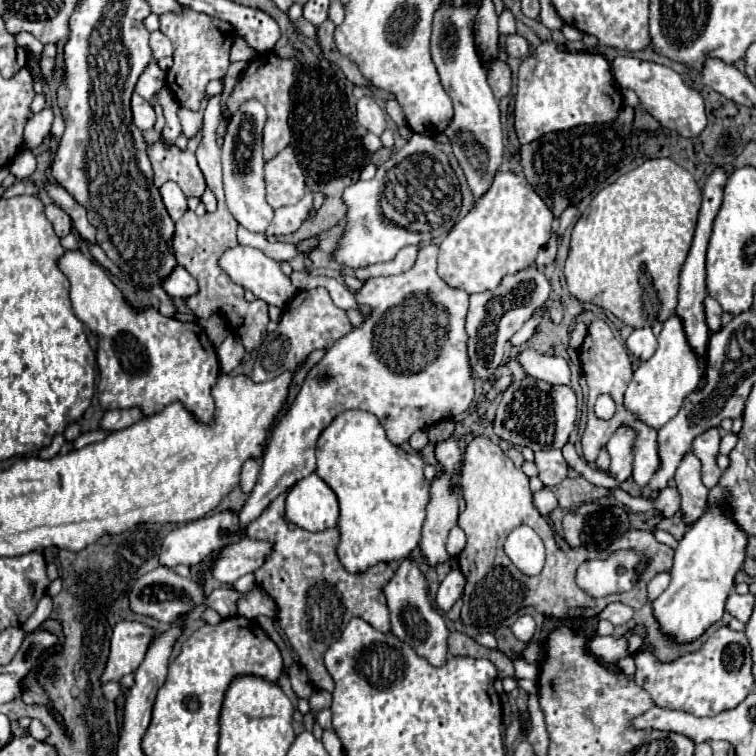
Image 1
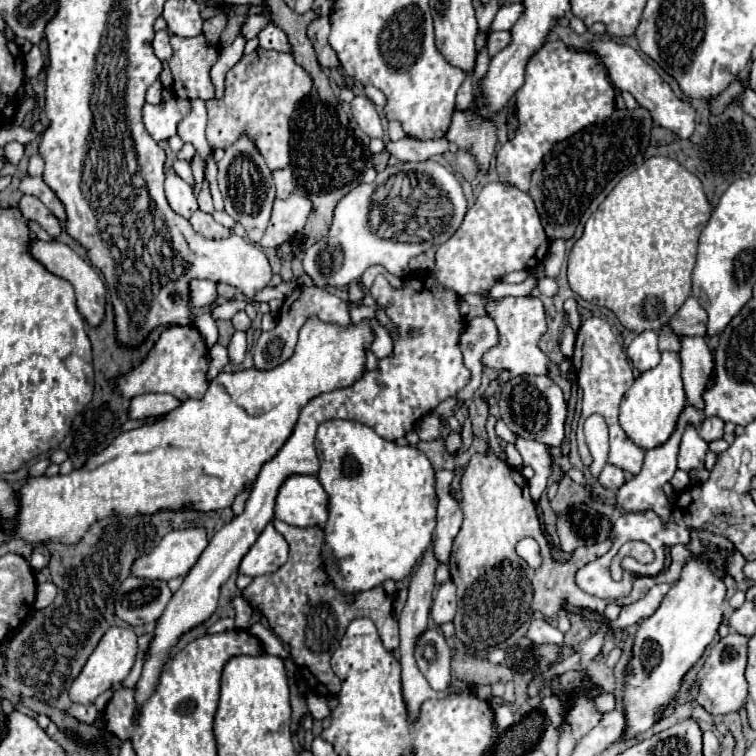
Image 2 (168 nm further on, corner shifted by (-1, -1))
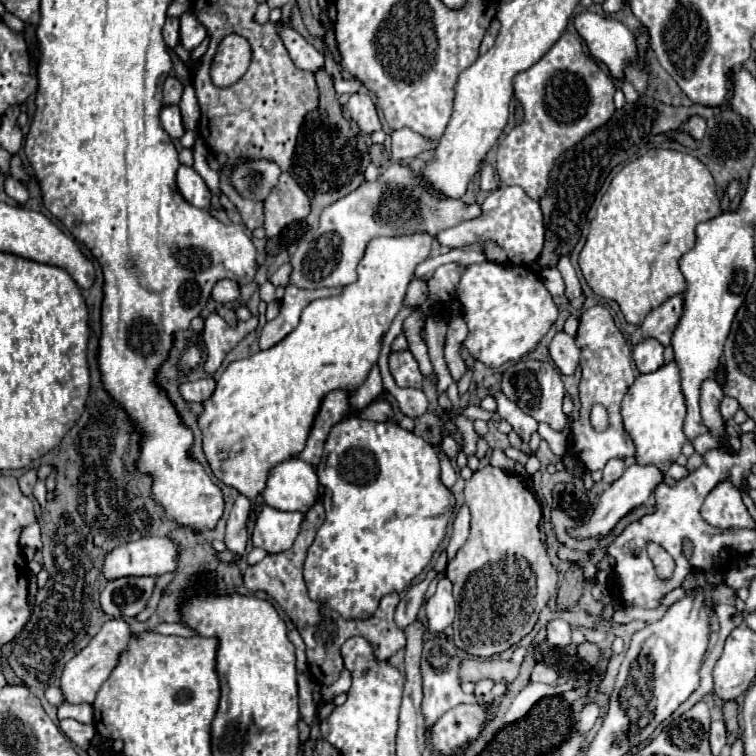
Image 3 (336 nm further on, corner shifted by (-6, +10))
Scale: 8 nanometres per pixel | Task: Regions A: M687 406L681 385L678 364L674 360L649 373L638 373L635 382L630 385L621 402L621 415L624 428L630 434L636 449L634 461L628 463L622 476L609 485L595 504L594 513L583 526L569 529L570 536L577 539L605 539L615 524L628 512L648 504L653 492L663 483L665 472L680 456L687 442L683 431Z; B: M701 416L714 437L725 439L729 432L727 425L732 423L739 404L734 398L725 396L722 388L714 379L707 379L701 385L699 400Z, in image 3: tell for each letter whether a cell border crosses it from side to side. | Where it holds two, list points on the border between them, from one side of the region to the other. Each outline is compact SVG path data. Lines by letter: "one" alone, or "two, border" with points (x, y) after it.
A: two, border (633, 461), (651, 463), (664, 473)
B: two, border (725, 397), (720, 401), (718, 411), (721, 418), (727, 424)

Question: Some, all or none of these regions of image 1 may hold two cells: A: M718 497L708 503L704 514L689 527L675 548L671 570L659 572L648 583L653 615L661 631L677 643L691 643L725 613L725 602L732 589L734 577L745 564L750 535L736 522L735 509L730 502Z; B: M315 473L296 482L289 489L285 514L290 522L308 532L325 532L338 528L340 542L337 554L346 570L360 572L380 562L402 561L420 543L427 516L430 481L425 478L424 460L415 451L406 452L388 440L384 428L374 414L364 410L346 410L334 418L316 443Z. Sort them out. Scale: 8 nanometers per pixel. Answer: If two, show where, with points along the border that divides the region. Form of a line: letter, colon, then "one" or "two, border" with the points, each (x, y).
A: two, border (669, 571), (670, 580), (668, 585), (652, 600)
B: two, border (314, 473), (337, 497), (339, 506), (337, 527)

